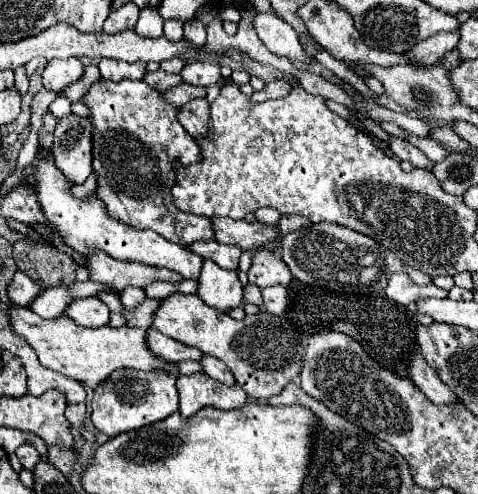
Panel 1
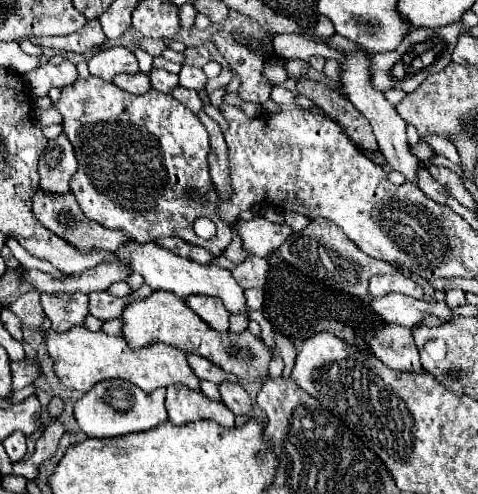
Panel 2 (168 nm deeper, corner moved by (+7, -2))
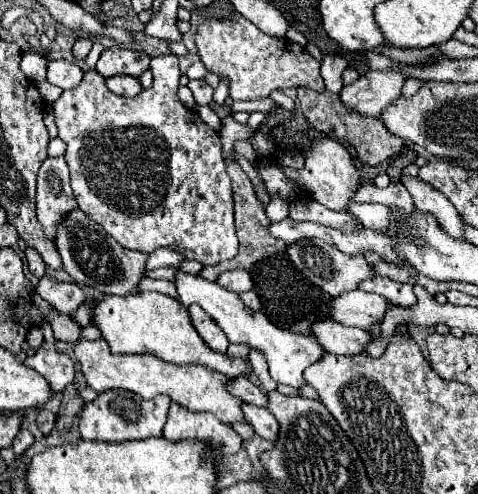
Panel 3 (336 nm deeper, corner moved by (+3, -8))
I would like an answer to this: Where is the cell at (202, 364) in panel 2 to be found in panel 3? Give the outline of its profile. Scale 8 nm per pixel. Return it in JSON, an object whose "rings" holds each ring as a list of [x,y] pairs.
{"rings":[[[239,376],[237,380],[231,382],[229,392],[233,392],[233,396],[241,398],[247,404],[255,404],[255,406],[267,406],[267,394],[261,392],[255,384],[251,384],[245,376]]]}

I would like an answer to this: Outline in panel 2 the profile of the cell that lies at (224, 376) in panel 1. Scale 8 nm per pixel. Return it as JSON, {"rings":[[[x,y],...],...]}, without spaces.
{"rings":[[[223,380],[219,384],[219,392],[221,400],[225,402],[225,406],[229,406],[229,410],[233,410],[235,414],[247,414],[247,416],[251,414],[251,398],[239,382]]]}

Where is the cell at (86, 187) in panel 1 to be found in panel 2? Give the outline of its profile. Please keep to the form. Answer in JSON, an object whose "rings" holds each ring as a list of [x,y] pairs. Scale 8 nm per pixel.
{"rings":[[[37,188],[37,192],[33,194],[33,214],[35,218],[47,228],[51,230],[53,234],[61,236],[61,238],[67,238],[69,244],[77,246],[79,250],[91,250],[91,248],[101,248],[101,250],[117,250],[117,246],[121,246],[121,242],[125,238],[129,238],[127,234],[123,232],[117,232],[117,230],[109,230],[93,220],[89,220],[83,210],[79,208],[79,202],[75,198],[73,192],[67,192],[67,194],[49,194],[45,192],[43,188]]]}

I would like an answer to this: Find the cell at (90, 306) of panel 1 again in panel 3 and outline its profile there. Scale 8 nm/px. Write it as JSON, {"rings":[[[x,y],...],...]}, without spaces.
{"rings":[[[43,276],[37,284],[37,294],[47,300],[61,314],[71,314],[85,302],[85,292],[75,282],[59,282],[55,278]]]}

